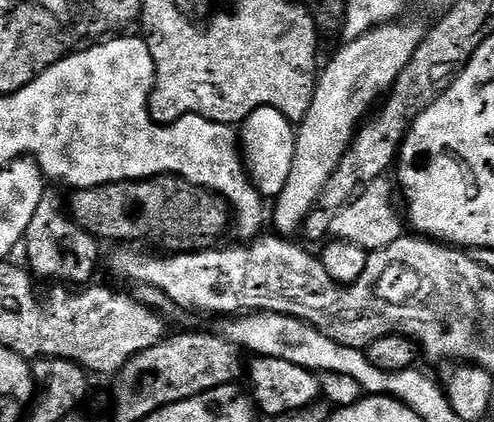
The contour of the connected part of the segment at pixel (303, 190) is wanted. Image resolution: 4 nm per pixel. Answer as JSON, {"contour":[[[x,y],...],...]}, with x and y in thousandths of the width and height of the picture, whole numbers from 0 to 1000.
{"contour":[[[842,47],[818,55],[771,57],[721,95],[702,97],[694,107],[698,114],[684,116],[672,145],[658,161],[654,154],[642,178],[628,261],[619,261],[619,280],[605,287],[599,303],[595,393],[587,393],[587,422],[579,422],[579,441],[557,467],[559,495],[547,502],[549,528],[551,521],[559,528],[557,547],[569,562],[597,562],[591,557],[597,550],[601,557],[613,543],[615,519],[640,491],[668,412],[676,412],[684,384],[692,384],[717,315],[747,273],[745,254],[753,244],[759,249],[791,211],[806,175],[814,175],[822,147],[830,147],[838,118],[854,100],[860,59],[850,59]]]}

